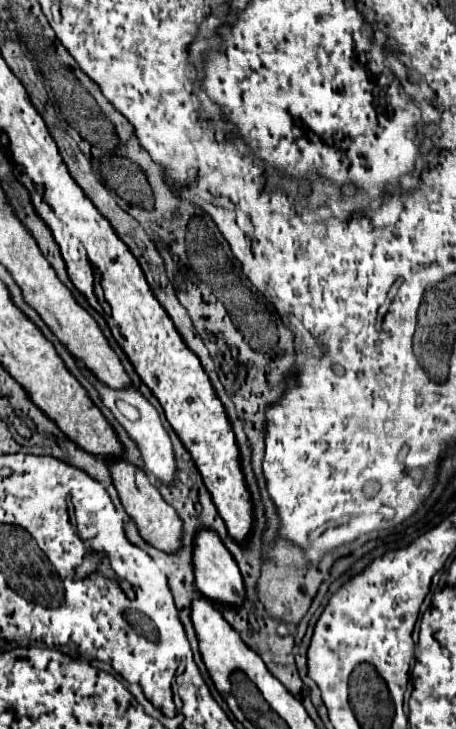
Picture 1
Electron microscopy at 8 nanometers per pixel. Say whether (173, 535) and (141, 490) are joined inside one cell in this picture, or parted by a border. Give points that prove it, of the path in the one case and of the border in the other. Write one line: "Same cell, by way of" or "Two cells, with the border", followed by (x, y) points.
Same cell, by way of (162, 507)

